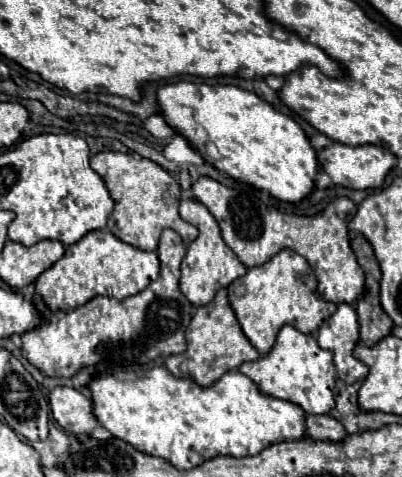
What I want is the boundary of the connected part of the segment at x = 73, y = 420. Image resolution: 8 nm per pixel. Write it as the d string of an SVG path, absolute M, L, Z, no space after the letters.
M55 388L49 396L49 402L53 418L67 432L89 434L99 426L97 418L93 416L93 400L75 388Z

